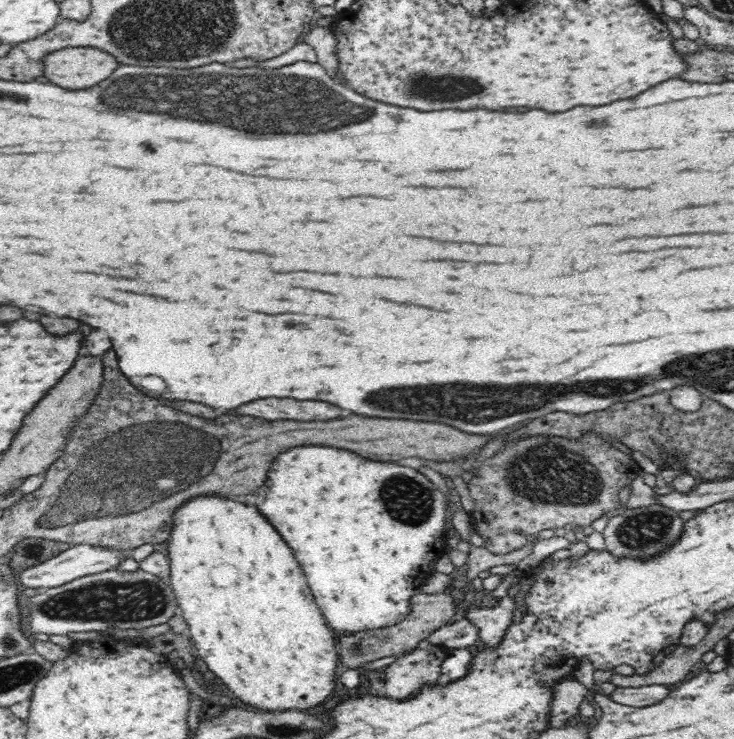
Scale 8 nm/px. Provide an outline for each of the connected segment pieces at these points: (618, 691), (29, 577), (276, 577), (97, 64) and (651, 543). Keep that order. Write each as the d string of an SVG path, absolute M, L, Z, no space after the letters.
M649 684L639 687L616 686L608 698L630 706L650 706L664 700L670 694L670 688L664 684Z
M76 545L67 548L61 554L42 562L42 564L36 564L36 566L30 566L26 570L16 572L17 582L21 584L22 588L34 588L37 590L51 589L72 582L81 576L91 575L106 570L112 570L116 568L116 564L124 558L128 558L128 552L122 551L110 551L105 548L100 548L90 545Z
M216 494L194 496L172 512L171 533L168 539L169 541L166 541L162 547L170 562L168 583L172 587L178 611L187 622L195 653L206 662L210 674L223 684L230 695L241 700L246 708L254 704L262 710L278 712L278 710L292 710L292 708L312 708L312 706L324 702L324 698L328 694L332 694L332 690L334 690L332 679L336 678L336 676L332 676L332 672L340 671L334 670L334 662L338 660L337 647L332 633L334 630L326 624L326 617L324 618L315 598L310 594L306 578L298 566L298 560L294 558L292 548L274 530L274 526L260 514L260 510L256 506L248 504L248 500L242 498L231 499Z
M96 47L58 49L46 58L46 76L62 88L82 90L110 78L118 60L114 55Z
M655 504L642 506L642 508L626 508L622 514L608 519L603 534L605 548L612 554L632 554L632 556L652 556L658 554L664 546L668 546L682 530L684 520L679 512Z

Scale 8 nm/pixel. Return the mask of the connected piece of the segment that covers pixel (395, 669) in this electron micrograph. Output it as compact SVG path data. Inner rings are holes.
M427 638L422 639L412 650L383 664L383 682L390 698L404 698L416 692L424 683L437 683L440 663L448 654L448 649L433 645Z

